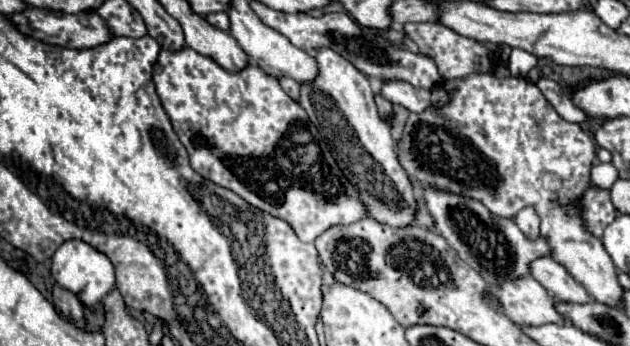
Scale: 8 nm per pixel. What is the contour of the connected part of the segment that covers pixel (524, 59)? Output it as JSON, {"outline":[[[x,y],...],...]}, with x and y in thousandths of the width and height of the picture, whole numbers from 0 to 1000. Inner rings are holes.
{"outline":[[[814,139],[811,145],[811,179],[808,179],[808,202],[811,202],[811,220],[837,220],[837,208],[852,191],[852,168],[827,139]]]}

